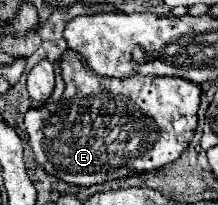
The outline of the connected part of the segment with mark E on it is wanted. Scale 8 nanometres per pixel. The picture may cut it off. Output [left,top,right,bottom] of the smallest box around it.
[25,49,201,187]

